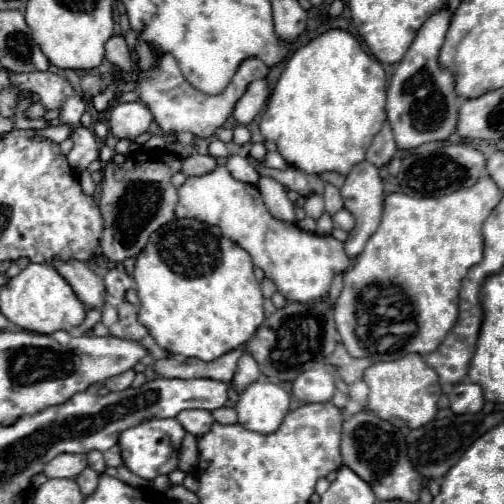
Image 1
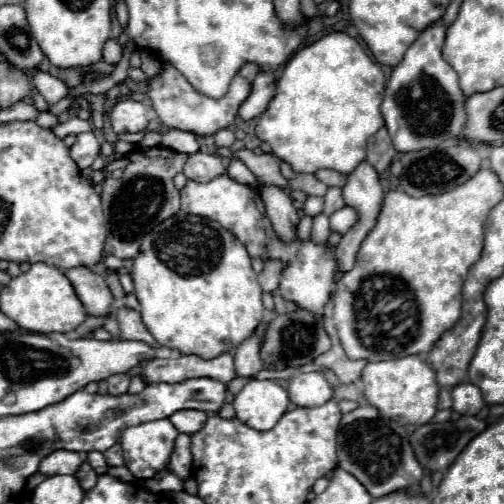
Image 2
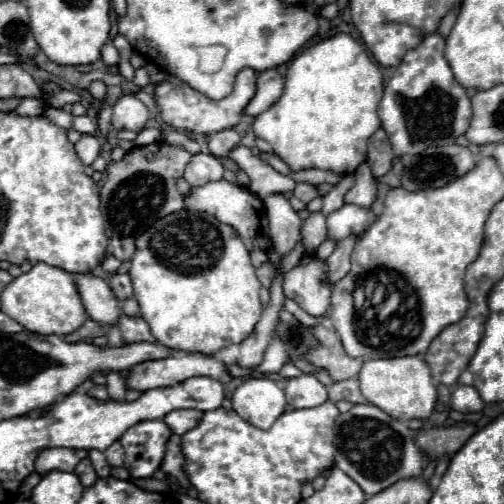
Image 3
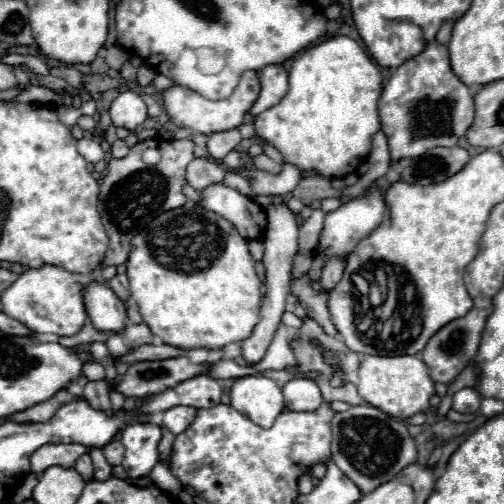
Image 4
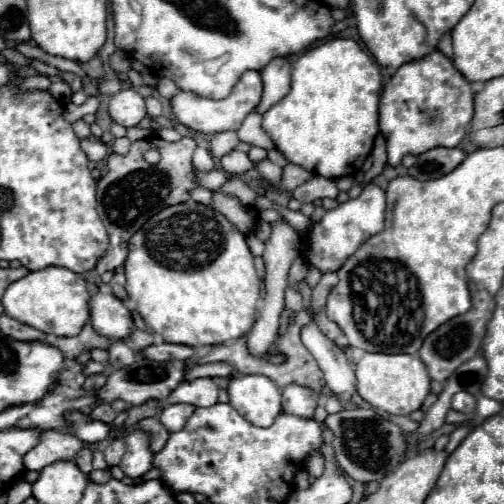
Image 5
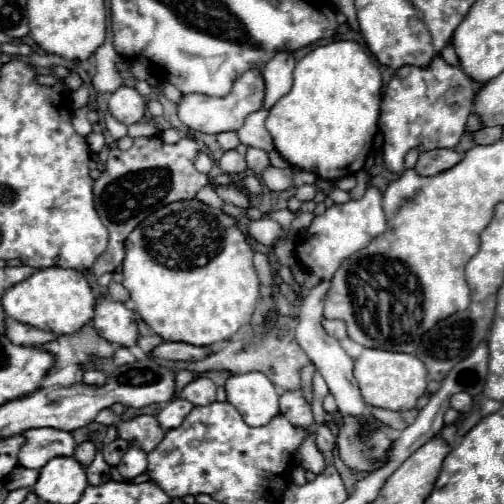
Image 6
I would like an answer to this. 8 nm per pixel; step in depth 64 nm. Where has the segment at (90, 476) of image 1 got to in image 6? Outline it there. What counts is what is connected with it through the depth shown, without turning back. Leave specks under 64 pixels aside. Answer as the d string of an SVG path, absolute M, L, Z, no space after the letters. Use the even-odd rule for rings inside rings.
M84 440L82 444L76 446L76 452L74 452L74 458L84 466L88 468L90 462L94 460L94 454L96 454L96 444L92 440Z

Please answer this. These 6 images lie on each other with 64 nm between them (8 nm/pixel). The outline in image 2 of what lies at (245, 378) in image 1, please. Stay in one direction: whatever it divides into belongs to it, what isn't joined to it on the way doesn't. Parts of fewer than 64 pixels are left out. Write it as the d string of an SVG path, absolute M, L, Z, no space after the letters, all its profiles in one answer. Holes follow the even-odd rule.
M258 328L248 340L244 340L244 344L238 346L236 356L234 356L234 366L236 366L236 374L238 376L254 376L264 368L264 362L260 358L260 344L264 338L264 330Z

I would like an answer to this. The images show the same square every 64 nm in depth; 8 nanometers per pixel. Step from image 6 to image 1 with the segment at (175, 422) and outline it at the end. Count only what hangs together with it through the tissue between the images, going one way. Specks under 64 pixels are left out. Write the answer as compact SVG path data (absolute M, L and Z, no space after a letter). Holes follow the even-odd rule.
M184 410L176 414L176 420L182 424L182 428L194 436L202 436L210 430L214 418L208 410Z

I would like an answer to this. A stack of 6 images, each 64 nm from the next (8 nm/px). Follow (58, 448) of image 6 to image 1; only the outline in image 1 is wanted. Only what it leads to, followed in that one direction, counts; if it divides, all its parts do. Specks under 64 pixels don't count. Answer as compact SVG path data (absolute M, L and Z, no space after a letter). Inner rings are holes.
M60 454L44 466L44 474L48 478L76 478L86 466L86 454Z

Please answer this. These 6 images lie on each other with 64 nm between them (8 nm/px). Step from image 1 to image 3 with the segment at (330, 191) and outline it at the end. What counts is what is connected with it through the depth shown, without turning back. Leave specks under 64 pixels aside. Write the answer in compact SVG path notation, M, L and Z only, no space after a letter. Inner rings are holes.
M348 174L344 176L336 188L332 188L322 200L324 200L324 206L322 206L322 214L330 214L334 210L338 210L342 204L344 204L344 194L348 192L348 188L352 188L352 180L354 176Z

